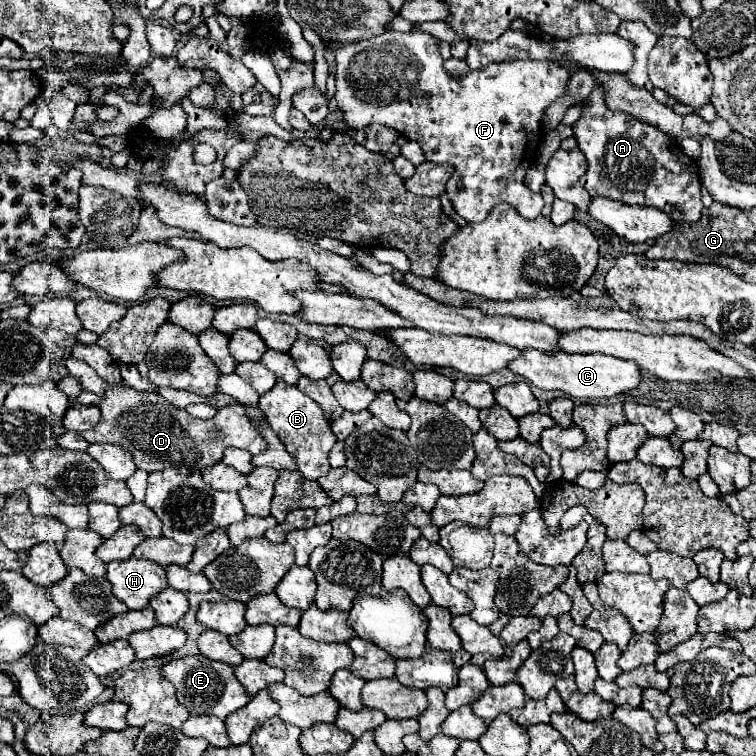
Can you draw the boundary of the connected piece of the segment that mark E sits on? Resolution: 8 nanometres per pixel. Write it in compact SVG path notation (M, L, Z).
M202 654L172 660L162 668L162 674L166 680L170 680L174 684L178 702L184 704L190 710L190 714L194 714L194 716L210 714L210 716L218 716L220 720L224 720L228 714L236 712L250 700L248 692L234 676L234 668L230 664L208 660Z

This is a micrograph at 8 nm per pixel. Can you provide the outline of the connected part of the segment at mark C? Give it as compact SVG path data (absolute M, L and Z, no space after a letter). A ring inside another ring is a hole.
M522 350L520 358L508 366L514 374L524 376L532 386L540 390L560 390L568 398L576 400L594 400L594 398L612 398L626 394L642 382L642 370L636 362L620 360L606 354L568 354L568 352L552 352L544 354L538 350Z

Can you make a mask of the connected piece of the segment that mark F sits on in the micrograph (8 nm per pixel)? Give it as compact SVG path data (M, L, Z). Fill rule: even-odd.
M384 32L380 36L372 36L368 40L362 40L362 42L352 42L352 44L344 44L342 48L336 50L336 102L340 106L340 110L344 112L344 122L350 126L350 128L364 128L372 122L378 122L378 124L384 124L392 130L396 130L398 134L406 136L408 140L414 140L420 144L420 148L424 150L426 154L426 160L430 162L448 162L456 168L456 172L452 174L452 178L448 180L448 186L446 186L446 194L454 206L454 210L470 224L476 224L476 222L484 222L484 218L492 212L492 208L500 202L504 204L510 204L514 210L518 210L518 214L526 220L534 220L540 216L542 208L544 208L544 200L540 194L534 194L532 190L526 188L524 184L524 174L526 170L534 164L530 162L534 156L536 156L536 150L538 150L538 144L542 142L542 136L544 136L544 128L542 128L542 116L544 116L544 110L560 96L566 94L568 90L568 78L570 78L570 72L566 66L562 64L556 64L556 62L544 62L544 60L510 60L510 62L502 62L502 64L490 64L482 70L474 70L474 72L468 72L464 78L460 80L454 80L448 76L448 72L444 70L444 60L442 56L438 54L438 38L430 36L430 34L424 34L424 32Z

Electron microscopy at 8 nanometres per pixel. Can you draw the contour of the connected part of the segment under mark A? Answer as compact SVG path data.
M598 86L592 91L594 102L587 99L588 106L583 109L582 116L574 126L574 136L578 140L578 148L584 152L588 160L588 170L580 178L580 184L588 190L590 196L604 196L610 200L618 200L622 204L640 204L654 206L666 212L674 222L698 222L702 218L702 200L700 200L700 176L698 164L692 158L686 158L682 148L674 138L668 138L662 130L648 126L636 118L628 118L628 114L618 114L608 110L604 102L604 90Z

